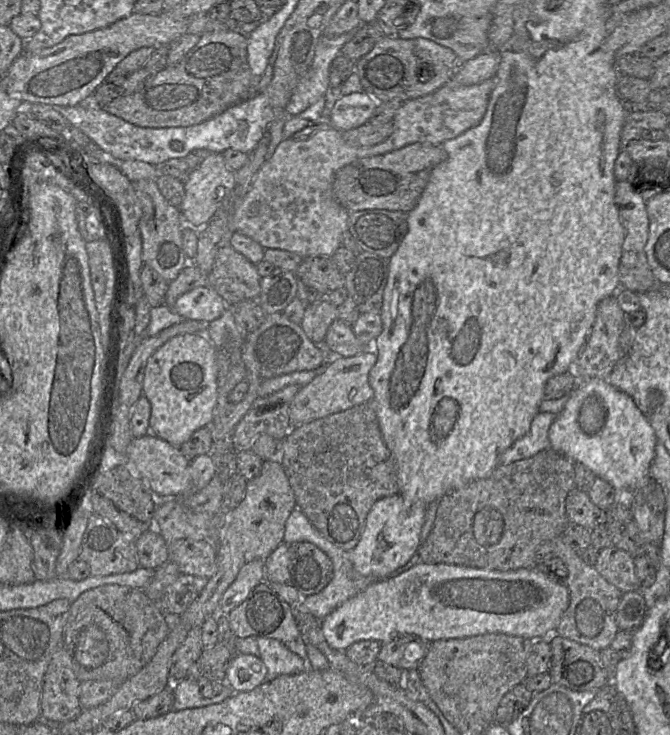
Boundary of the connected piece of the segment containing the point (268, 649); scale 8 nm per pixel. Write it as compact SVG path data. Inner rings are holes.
M257 637L256 640L258 657L266 667L264 682L271 681L280 675L293 675L310 669L308 659L303 660L280 641L265 637Z

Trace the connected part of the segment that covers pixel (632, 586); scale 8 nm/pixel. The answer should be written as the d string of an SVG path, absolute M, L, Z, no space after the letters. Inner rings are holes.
M615 546L601 549L594 565L598 573L622 593L639 590L634 557Z

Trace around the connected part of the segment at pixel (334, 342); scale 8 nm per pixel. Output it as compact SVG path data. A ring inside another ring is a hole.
M339 319L329 326L324 340L336 357L352 357L370 348L356 337L351 325Z

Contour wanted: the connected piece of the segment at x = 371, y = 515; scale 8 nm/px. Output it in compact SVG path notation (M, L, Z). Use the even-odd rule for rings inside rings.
M401 495L377 500L367 515L360 541L349 552L355 570L364 576L385 579L417 557L427 505L423 502L407 503Z

